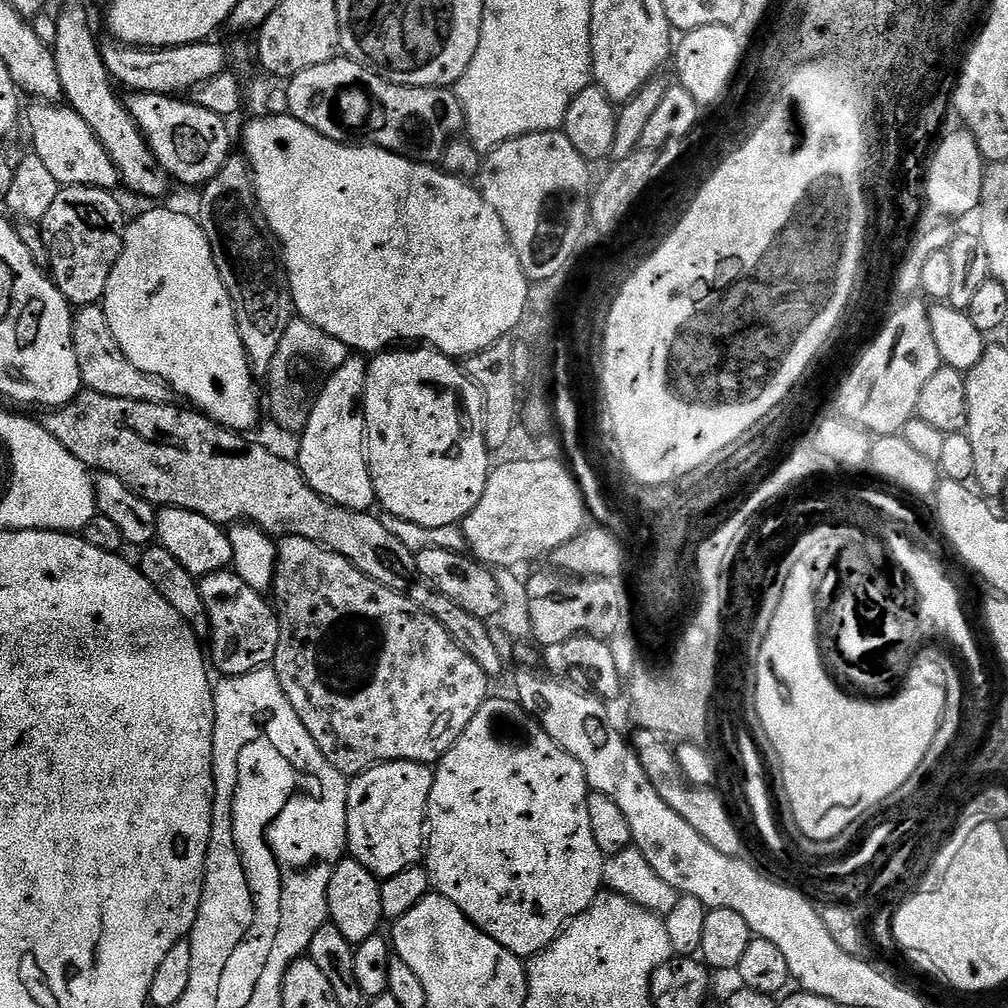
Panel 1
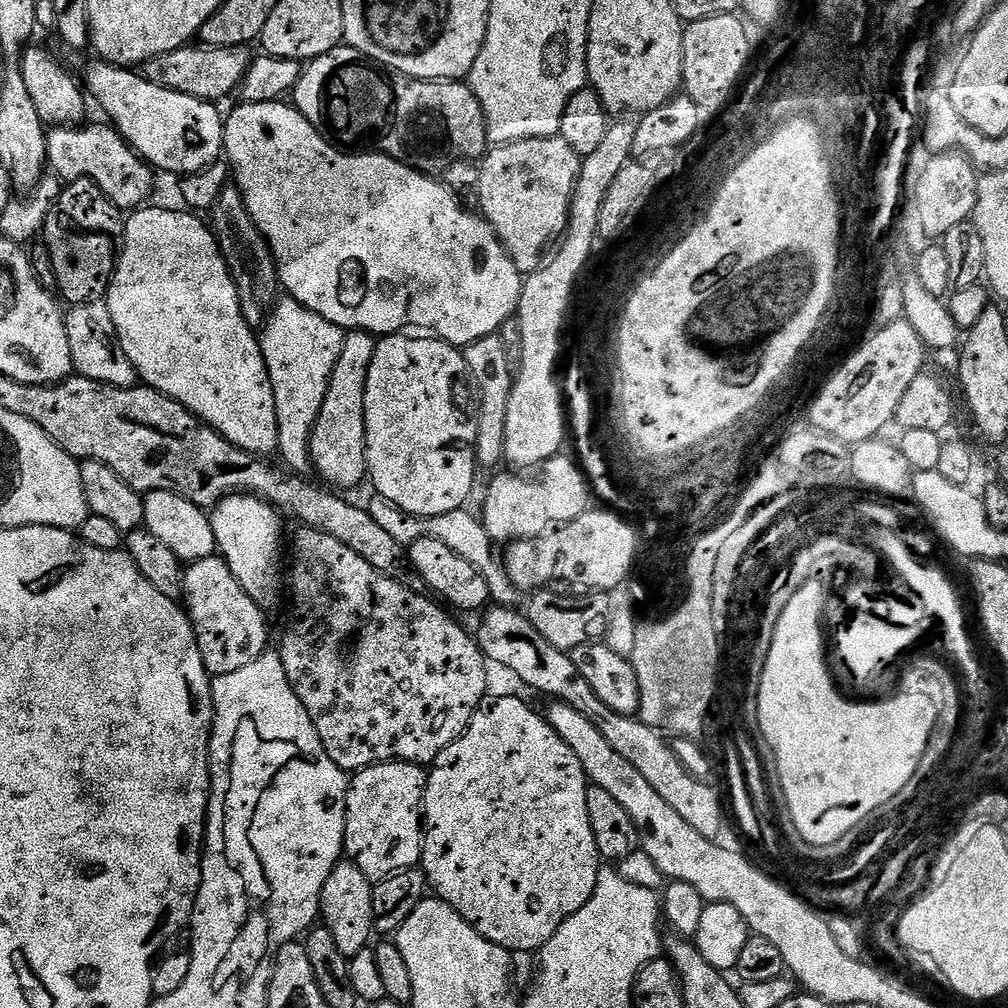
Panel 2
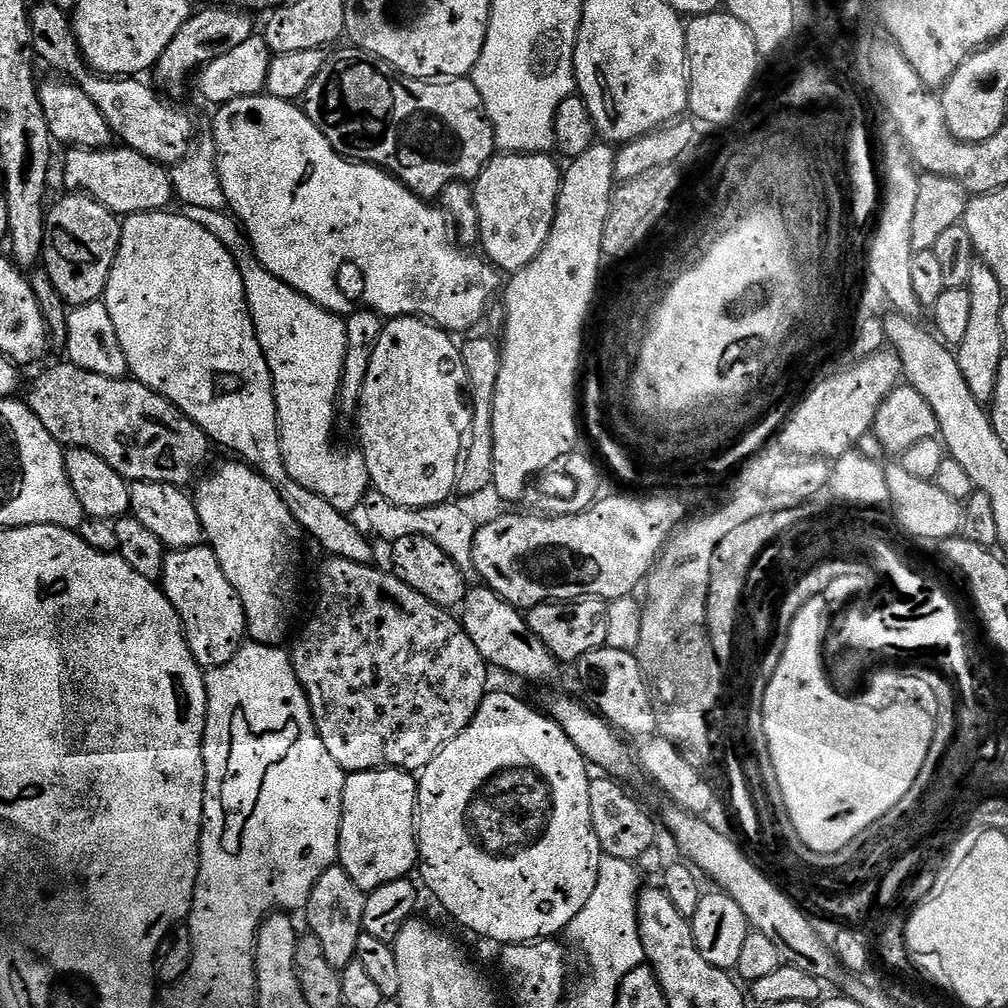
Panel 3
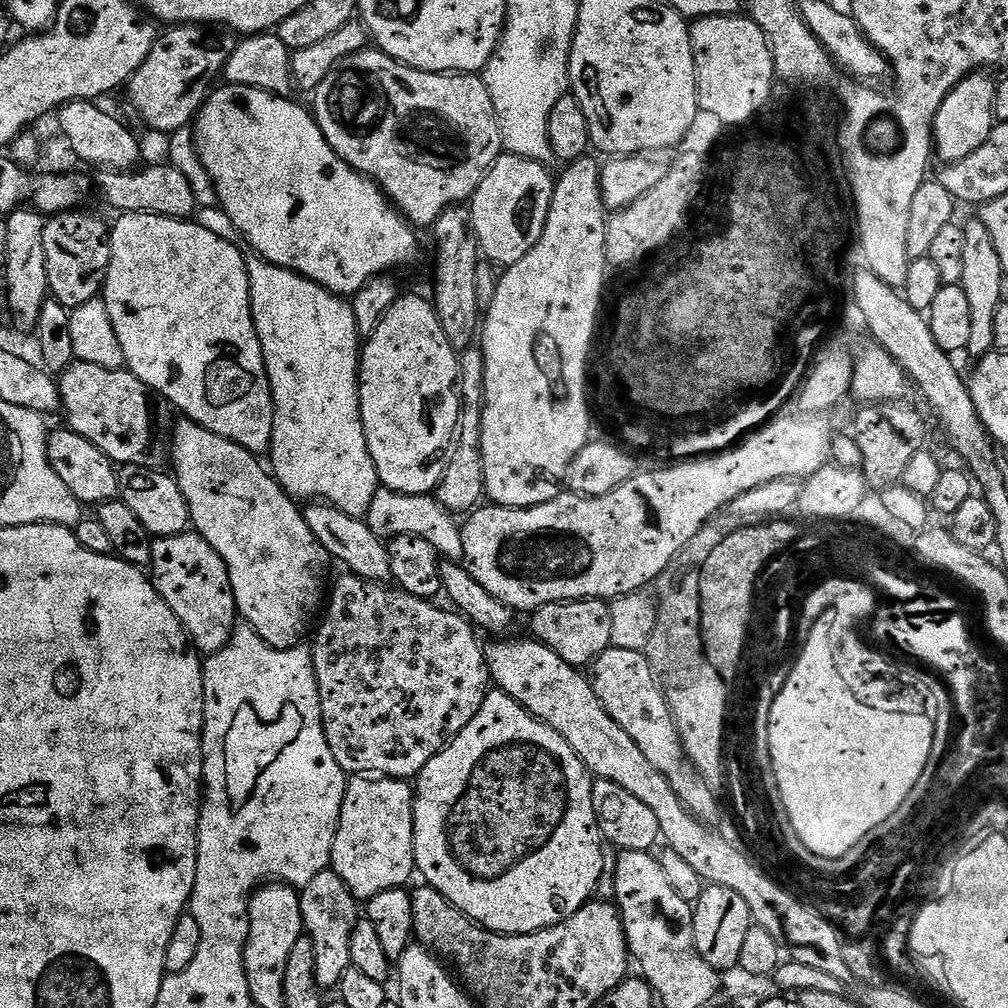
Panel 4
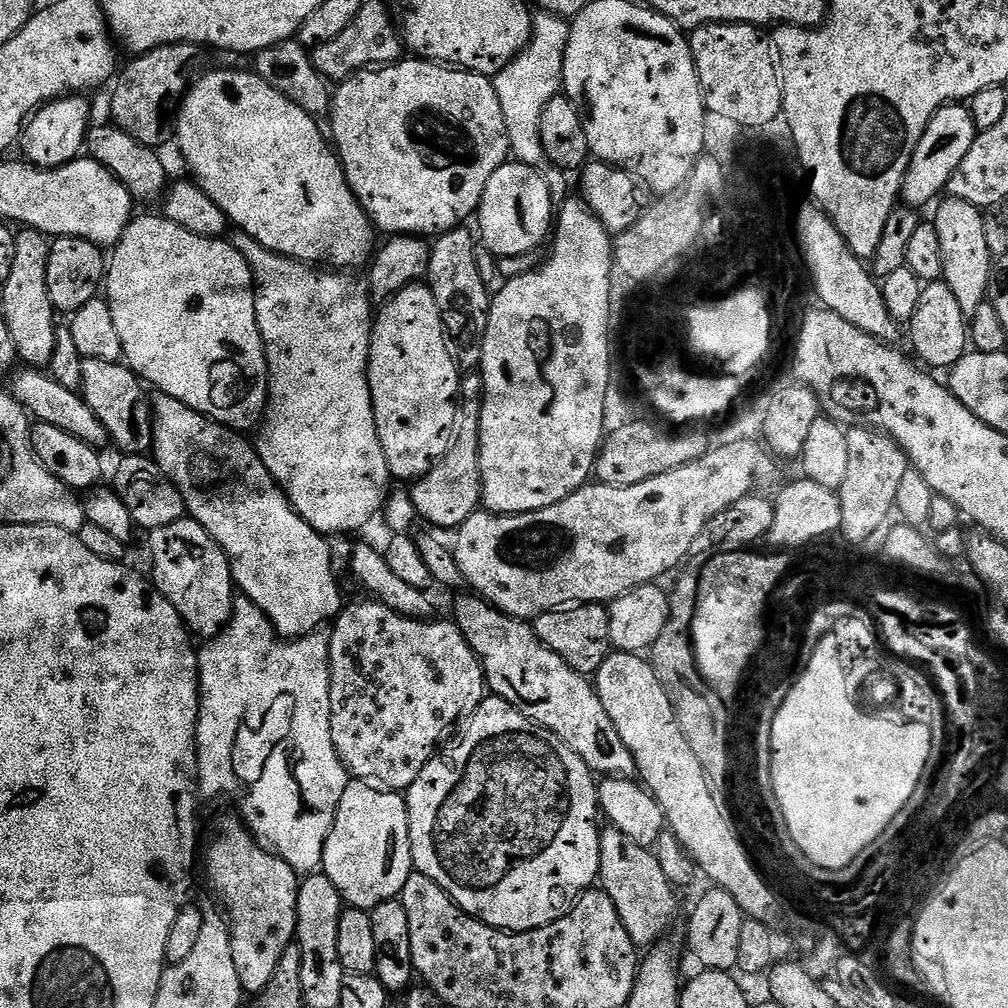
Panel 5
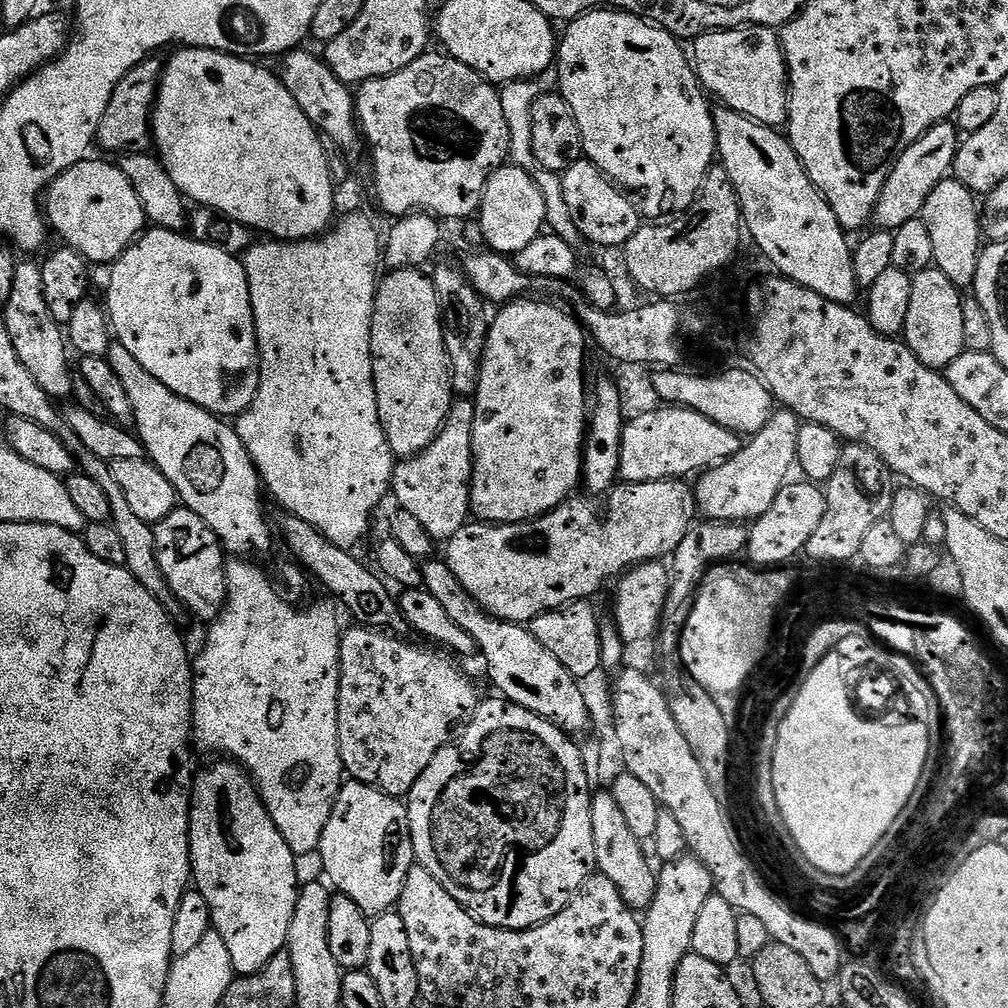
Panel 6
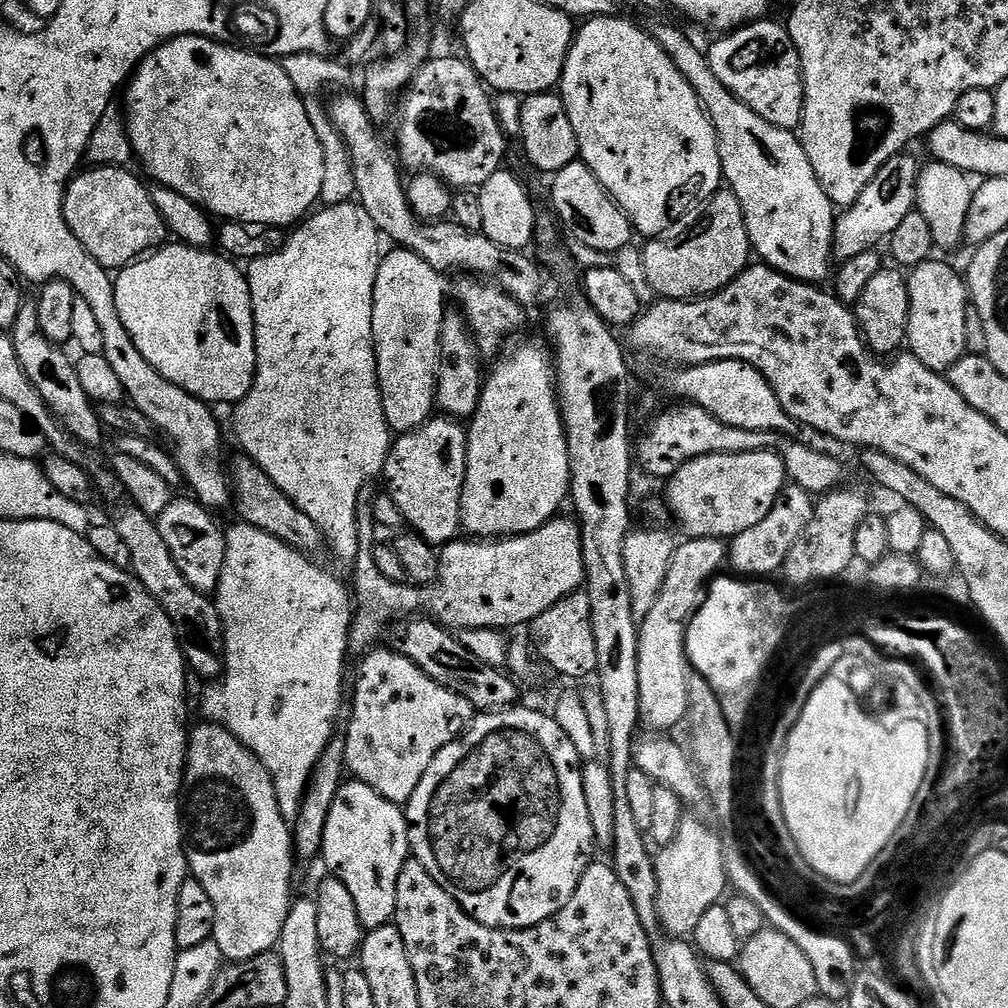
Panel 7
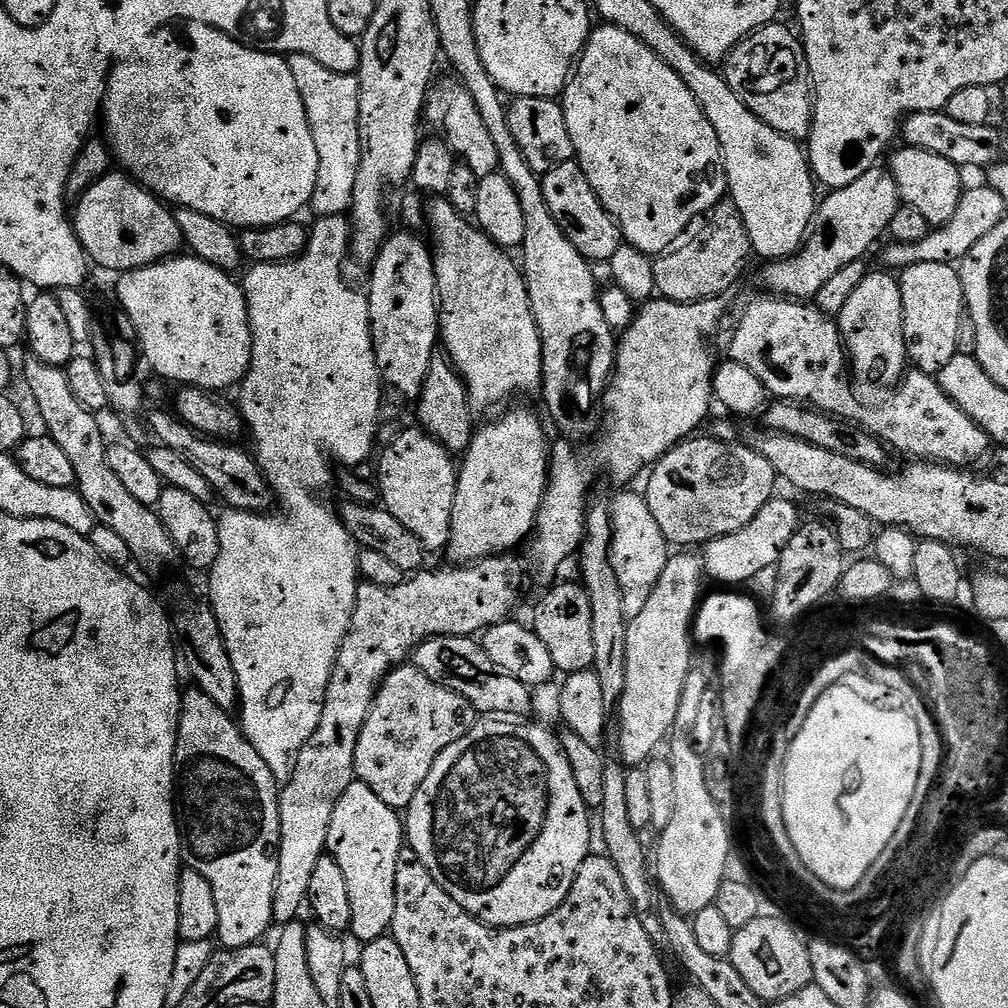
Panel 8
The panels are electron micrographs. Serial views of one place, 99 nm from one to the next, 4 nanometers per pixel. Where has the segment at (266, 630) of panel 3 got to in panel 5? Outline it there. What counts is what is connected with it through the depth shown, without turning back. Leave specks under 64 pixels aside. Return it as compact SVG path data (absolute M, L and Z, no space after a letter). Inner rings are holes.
M163 394L157 395L152 400L152 451L156 464L163 470L167 476L172 479L174 486L178 486L178 490L184 496L184 506L187 515L194 519L205 528L210 534L210 538L214 538L214 542L218 542L218 546L222 546L222 550L228 555L232 562L232 579L235 587L242 591L243 599L254 602L254 606L258 606L258 610L262 610L262 614L266 614L266 618L272 623L272 631L277 637L283 638L285 641L298 640L302 636L313 635L324 623L335 621L345 607L346 600L340 597L340 584L336 581L336 576L332 573L332 548L327 544L325 533L316 532L312 525L311 519L299 516L297 509L288 501L284 491L280 489L280 485L276 483L276 479L270 474L270 470L266 470L266 466L262 462L262 458L256 453L255 447L251 443L248 444L243 440L239 431L231 428L225 428L217 420L212 420L208 416L203 416L198 410L194 410L190 406L186 406L182 402L178 402L178 398L170 398Z

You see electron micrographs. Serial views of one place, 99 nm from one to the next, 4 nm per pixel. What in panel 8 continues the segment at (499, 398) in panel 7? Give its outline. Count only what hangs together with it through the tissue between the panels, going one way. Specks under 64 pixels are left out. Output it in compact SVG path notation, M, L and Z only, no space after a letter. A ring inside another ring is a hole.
M516 408L473 435L467 452L463 453L456 477L454 514L446 549L449 565L467 566L487 560L489 556L503 556L516 550L512 548L518 547L524 539L525 543L533 535L538 510L548 489L550 467L550 439L544 433L545 421L541 420L528 408Z

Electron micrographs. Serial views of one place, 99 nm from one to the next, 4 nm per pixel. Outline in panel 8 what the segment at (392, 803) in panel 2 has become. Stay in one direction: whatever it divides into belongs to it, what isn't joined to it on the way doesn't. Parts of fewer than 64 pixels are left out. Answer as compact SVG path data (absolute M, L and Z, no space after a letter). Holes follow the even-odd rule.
M359 782L352 783L346 790L346 794L342 794L338 806L334 806L334 818L330 818L327 855L335 858L338 866L342 866L342 875L346 878L346 886L350 893L350 918L352 919L350 932L351 935L356 935L360 942L376 940L391 929L396 897L394 874L398 870L400 853L405 847L406 828L402 823L401 813L395 808L386 806L386 802L382 802L382 798L378 798L378 794L370 790L370 786Z

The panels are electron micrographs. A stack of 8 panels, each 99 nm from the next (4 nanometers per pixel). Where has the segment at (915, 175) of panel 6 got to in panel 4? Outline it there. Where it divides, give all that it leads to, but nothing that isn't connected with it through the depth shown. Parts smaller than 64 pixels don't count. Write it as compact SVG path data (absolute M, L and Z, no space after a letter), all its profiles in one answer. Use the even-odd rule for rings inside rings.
M988 74L967 76L964 81L942 102L935 122L932 123L932 139L934 152L937 157L944 159L945 165L957 164L962 158L974 154L978 146L990 138L994 127L992 103L996 80Z

